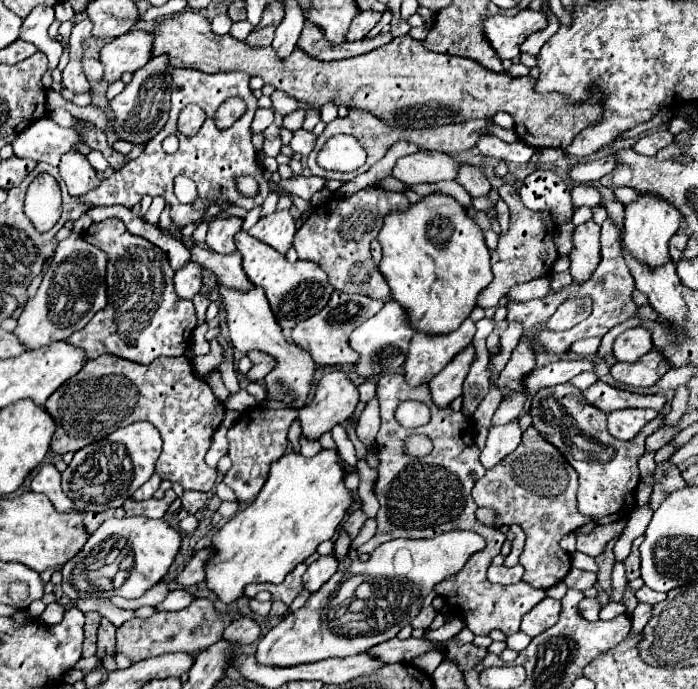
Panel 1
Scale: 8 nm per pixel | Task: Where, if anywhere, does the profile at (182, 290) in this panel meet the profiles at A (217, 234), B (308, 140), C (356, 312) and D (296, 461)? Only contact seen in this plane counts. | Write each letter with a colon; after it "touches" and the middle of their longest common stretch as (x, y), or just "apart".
A: apart
B: apart
C: apart
D: apart

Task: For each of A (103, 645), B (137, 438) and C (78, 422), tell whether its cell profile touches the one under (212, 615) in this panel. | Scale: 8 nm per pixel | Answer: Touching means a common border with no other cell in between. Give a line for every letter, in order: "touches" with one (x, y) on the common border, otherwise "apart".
A: touches (115, 641)
B: apart
C: apart

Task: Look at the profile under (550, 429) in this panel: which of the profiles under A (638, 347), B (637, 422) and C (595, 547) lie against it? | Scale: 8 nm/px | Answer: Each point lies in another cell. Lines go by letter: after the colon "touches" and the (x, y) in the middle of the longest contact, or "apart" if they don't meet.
A: apart
B: touches (621, 439)
C: touches (612, 521)

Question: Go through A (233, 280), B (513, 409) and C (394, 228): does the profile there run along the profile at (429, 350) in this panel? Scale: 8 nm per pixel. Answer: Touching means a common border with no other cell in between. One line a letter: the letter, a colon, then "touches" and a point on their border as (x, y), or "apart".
A: apart
B: apart
C: touches (442, 334)

